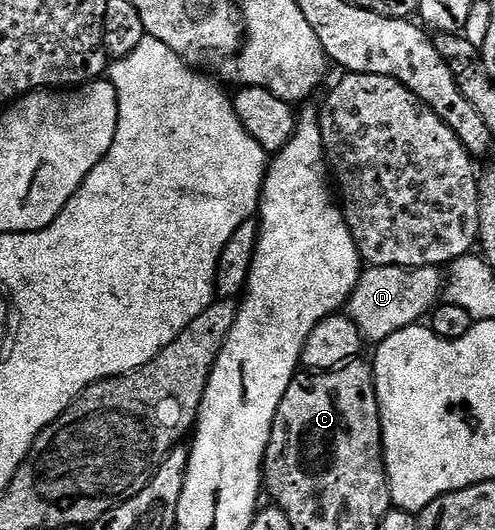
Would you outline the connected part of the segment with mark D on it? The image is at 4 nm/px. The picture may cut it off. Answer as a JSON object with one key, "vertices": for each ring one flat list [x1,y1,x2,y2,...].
{"vertices":[[369,266,347,299,347,317,366,343,379,344,403,328,418,325,442,294,443,274,436,266]]}

